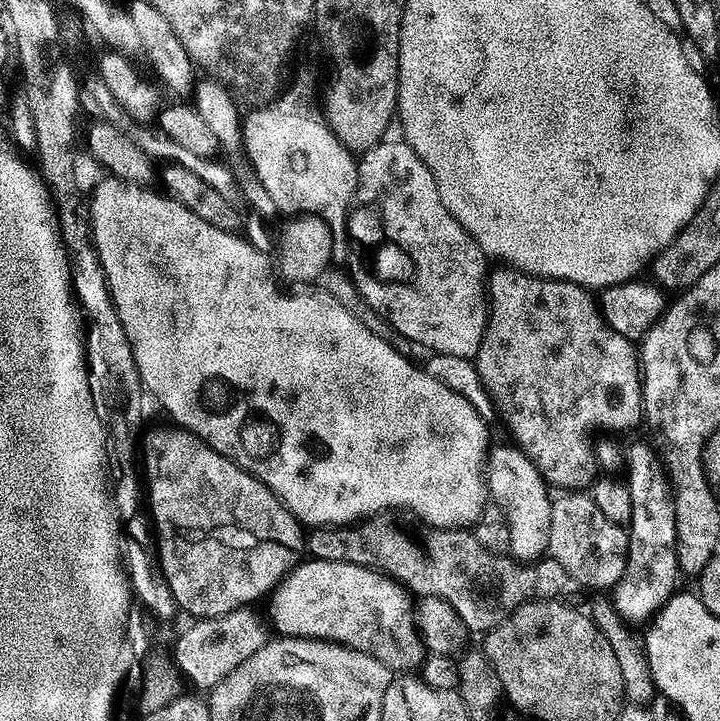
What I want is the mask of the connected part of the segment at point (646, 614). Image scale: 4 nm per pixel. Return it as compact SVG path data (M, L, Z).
M648 444L627 445L626 483L630 490L630 502L634 502L632 521L626 526L628 557L624 573L617 581L610 599L620 617L633 625L640 623L643 625L651 621L678 588L676 519L672 484L668 480L664 461L653 445L652 448Z

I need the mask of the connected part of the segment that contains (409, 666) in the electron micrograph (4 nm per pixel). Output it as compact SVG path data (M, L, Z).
M308 558L297 564L276 585L271 600L270 624L281 636L306 636L311 640L331 640L333 644L345 644L348 648L378 658L378 662L382 662L389 670L416 670L424 662L426 649L416 624L413 597L403 584L374 568Z

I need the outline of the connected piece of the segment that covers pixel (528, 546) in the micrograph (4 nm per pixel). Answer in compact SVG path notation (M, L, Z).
M509 446L509 448L493 447L488 454L486 465L486 492L491 503L499 508L500 513L506 518L510 532L510 546L508 552L513 560L517 562L535 562L547 553L550 540L550 506L552 496L550 485L544 481L540 471L526 458L521 448Z

